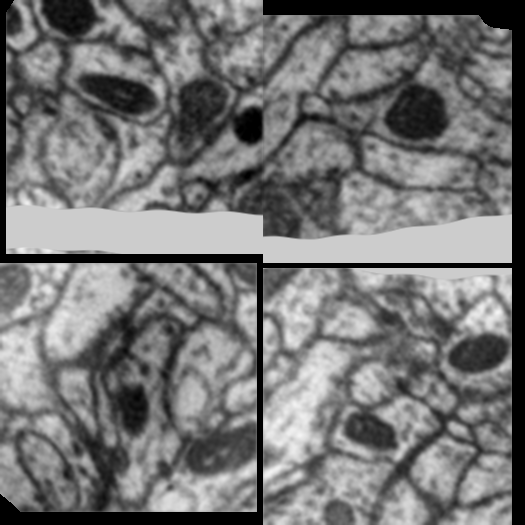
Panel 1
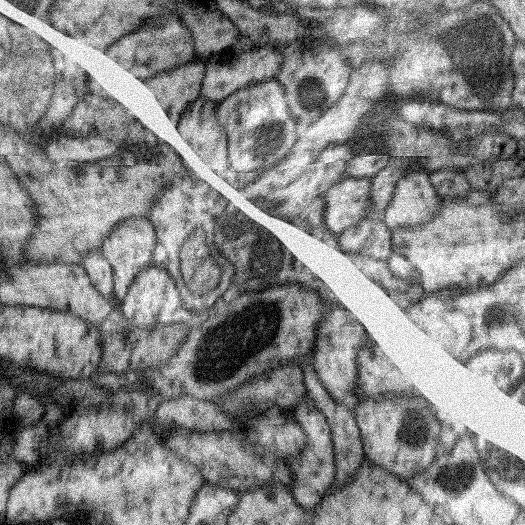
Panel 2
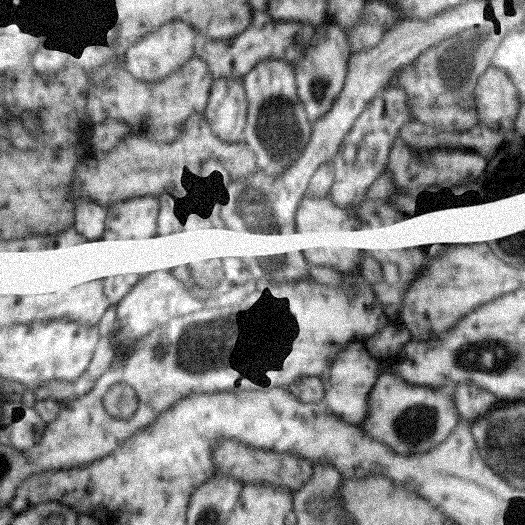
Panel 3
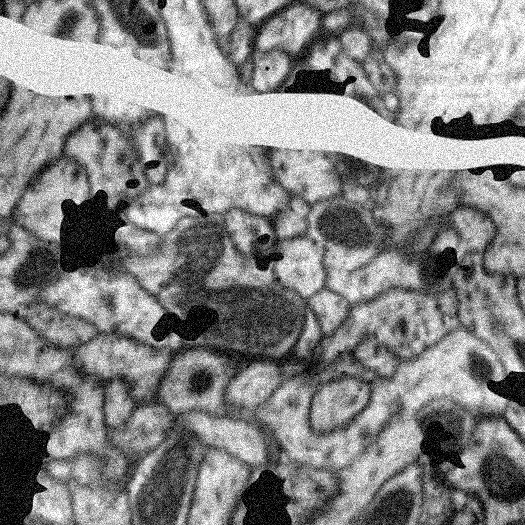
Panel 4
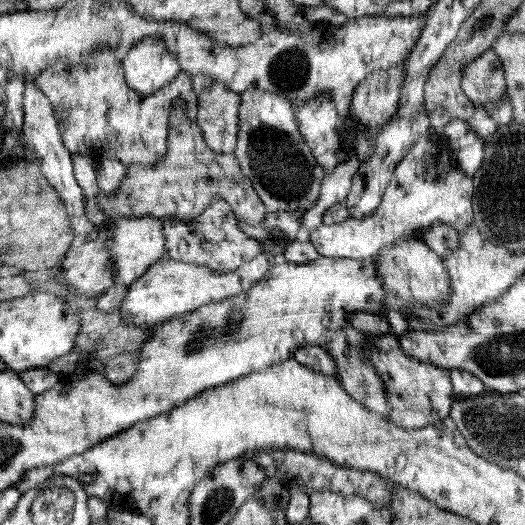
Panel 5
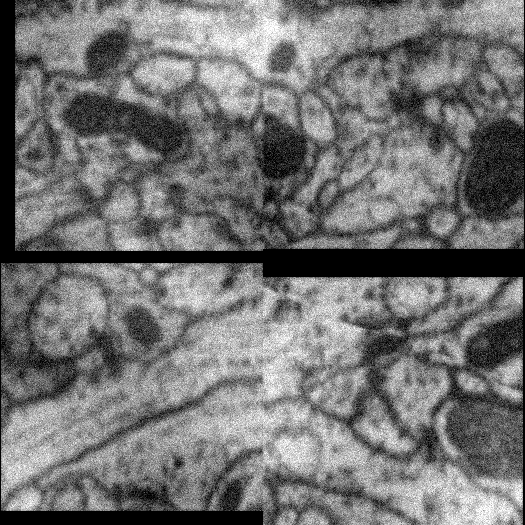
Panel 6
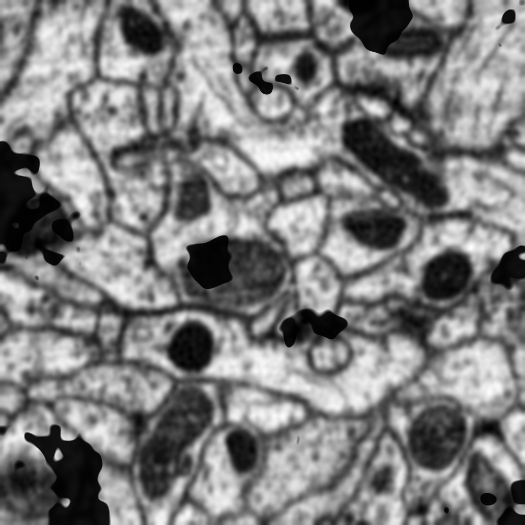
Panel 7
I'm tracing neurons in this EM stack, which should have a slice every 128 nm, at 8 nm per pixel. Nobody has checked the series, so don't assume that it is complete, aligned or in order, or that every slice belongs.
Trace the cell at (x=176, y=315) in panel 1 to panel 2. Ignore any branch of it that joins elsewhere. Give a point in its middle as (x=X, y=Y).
(x=373, y=238)

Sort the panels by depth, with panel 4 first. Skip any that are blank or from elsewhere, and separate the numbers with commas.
4, 7, 1, 2, 3, 5, 6

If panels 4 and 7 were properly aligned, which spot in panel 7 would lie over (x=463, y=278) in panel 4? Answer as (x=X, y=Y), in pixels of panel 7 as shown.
(x=482, y=288)

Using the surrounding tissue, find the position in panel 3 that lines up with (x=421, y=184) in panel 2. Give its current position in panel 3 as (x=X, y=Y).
(x=372, y=202)

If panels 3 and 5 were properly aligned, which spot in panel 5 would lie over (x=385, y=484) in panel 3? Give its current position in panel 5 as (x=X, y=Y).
(x=392, y=471)

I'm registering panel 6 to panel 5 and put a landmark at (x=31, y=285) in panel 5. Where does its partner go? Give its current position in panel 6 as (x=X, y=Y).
(x=65, y=267)

